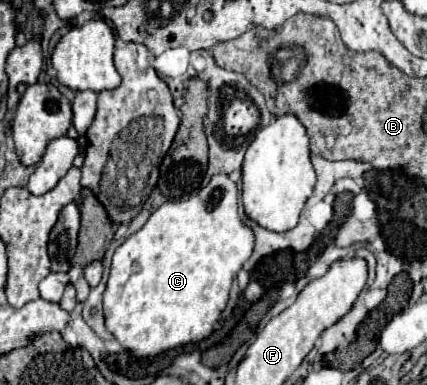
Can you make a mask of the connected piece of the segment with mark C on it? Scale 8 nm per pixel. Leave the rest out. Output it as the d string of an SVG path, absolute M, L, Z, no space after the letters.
M215 175L209 185L181 199L168 200L151 213L147 223L129 235L113 253L109 281L103 293L105 329L131 353L133 359L155 357L185 343L211 335L227 305L231 283L251 257L255 237L239 217L239 191L227 175Z

